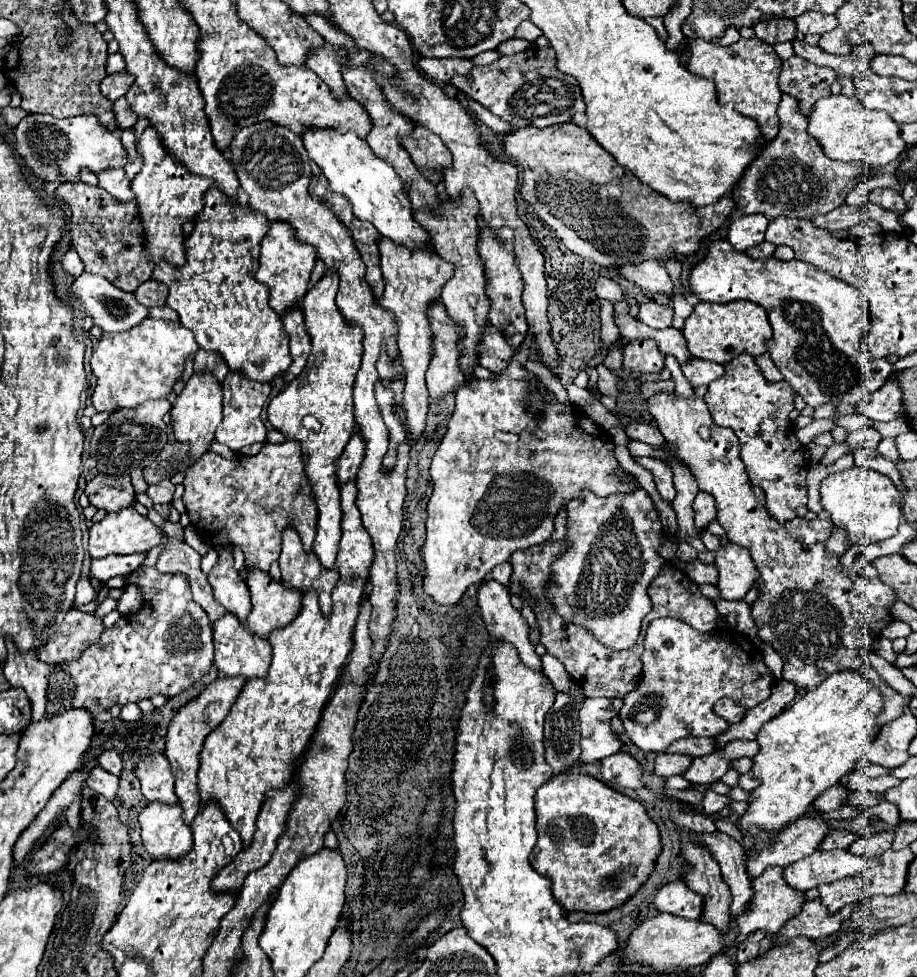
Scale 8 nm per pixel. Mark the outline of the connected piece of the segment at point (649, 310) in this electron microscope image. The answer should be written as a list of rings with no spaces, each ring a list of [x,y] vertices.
[[[654,302],[640,304],[638,320],[644,322],[650,328],[668,328],[674,318],[674,308],[672,306],[660,306]]]

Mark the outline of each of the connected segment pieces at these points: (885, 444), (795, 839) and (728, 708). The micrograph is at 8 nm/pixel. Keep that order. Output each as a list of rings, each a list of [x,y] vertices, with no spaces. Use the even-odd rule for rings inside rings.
[[[883,438],[879,443],[877,450],[885,459],[897,464],[901,458],[895,444],[895,438]]]
[[[822,812],[808,814],[806,818],[796,820],[786,828],[778,840],[770,844],[770,848],[764,848],[758,856],[746,858],[746,868],[750,878],[760,876],[768,866],[788,866],[796,860],[802,860],[818,850],[818,844],[822,844],[824,836],[832,830],[830,820],[822,818]]]
[[[720,700],[716,706],[714,706],[714,712],[718,712],[718,716],[722,716],[724,720],[728,722],[740,722],[744,718],[744,708],[740,708],[736,702],[732,700]]]

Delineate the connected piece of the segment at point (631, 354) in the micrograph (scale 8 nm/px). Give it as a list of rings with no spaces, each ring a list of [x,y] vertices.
[[[636,340],[624,346],[624,370],[642,374],[660,374],[664,368],[664,354],[652,340]]]

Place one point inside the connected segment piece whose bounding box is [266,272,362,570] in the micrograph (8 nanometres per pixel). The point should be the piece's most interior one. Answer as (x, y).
(315, 408)

